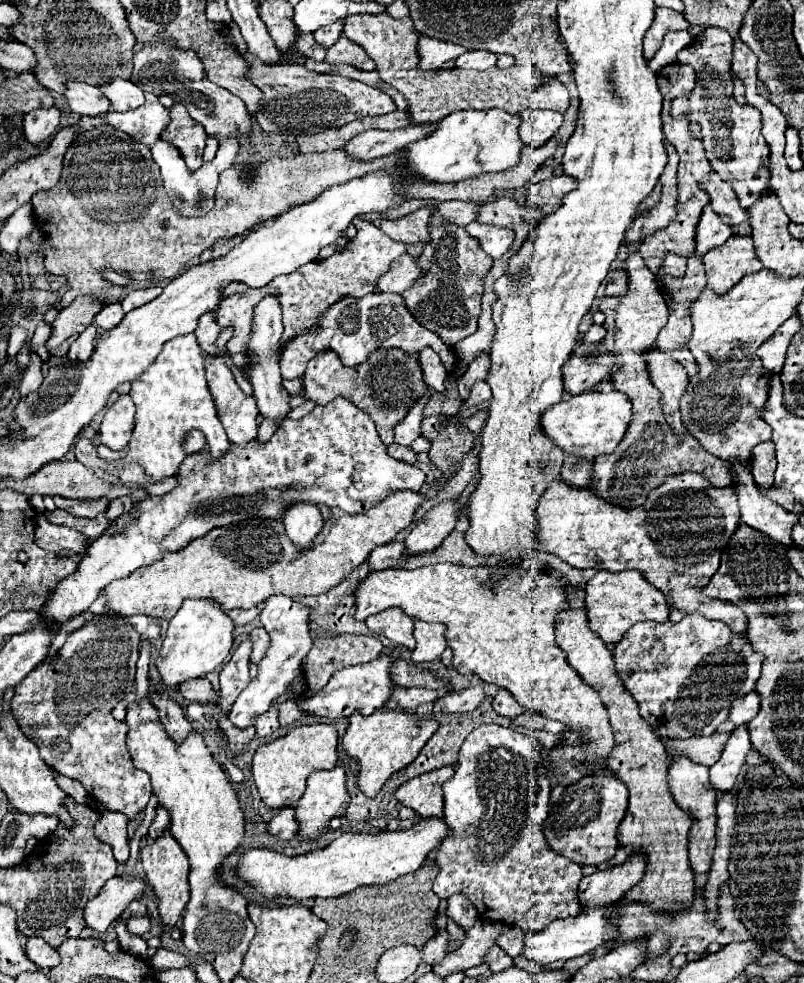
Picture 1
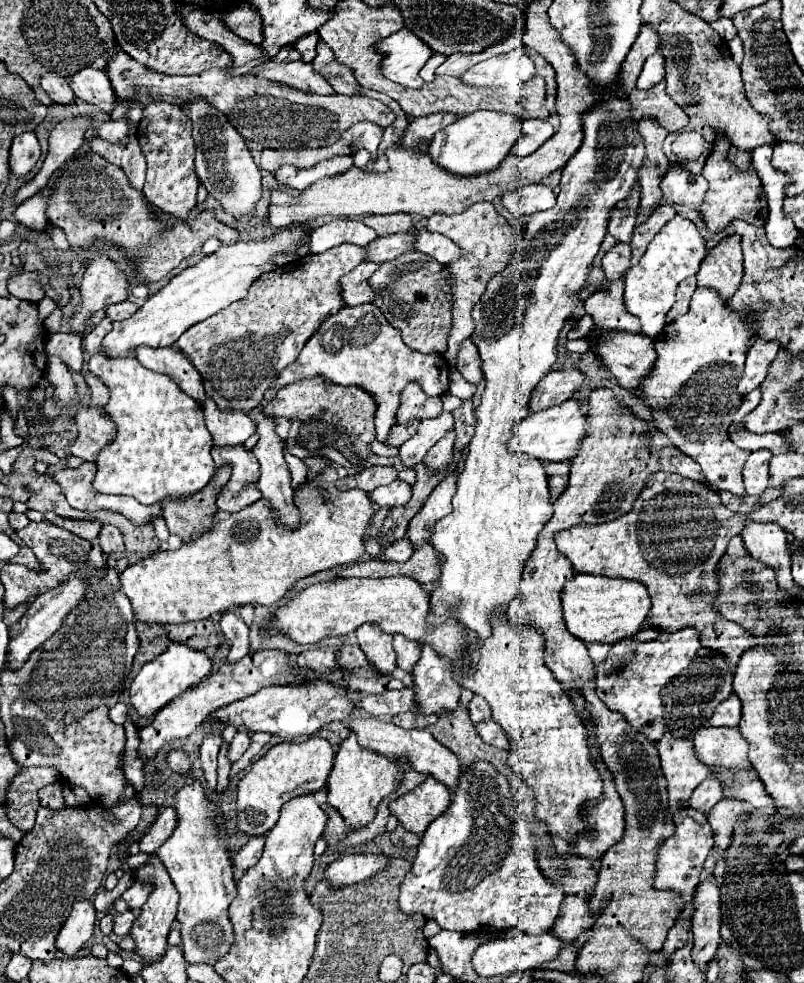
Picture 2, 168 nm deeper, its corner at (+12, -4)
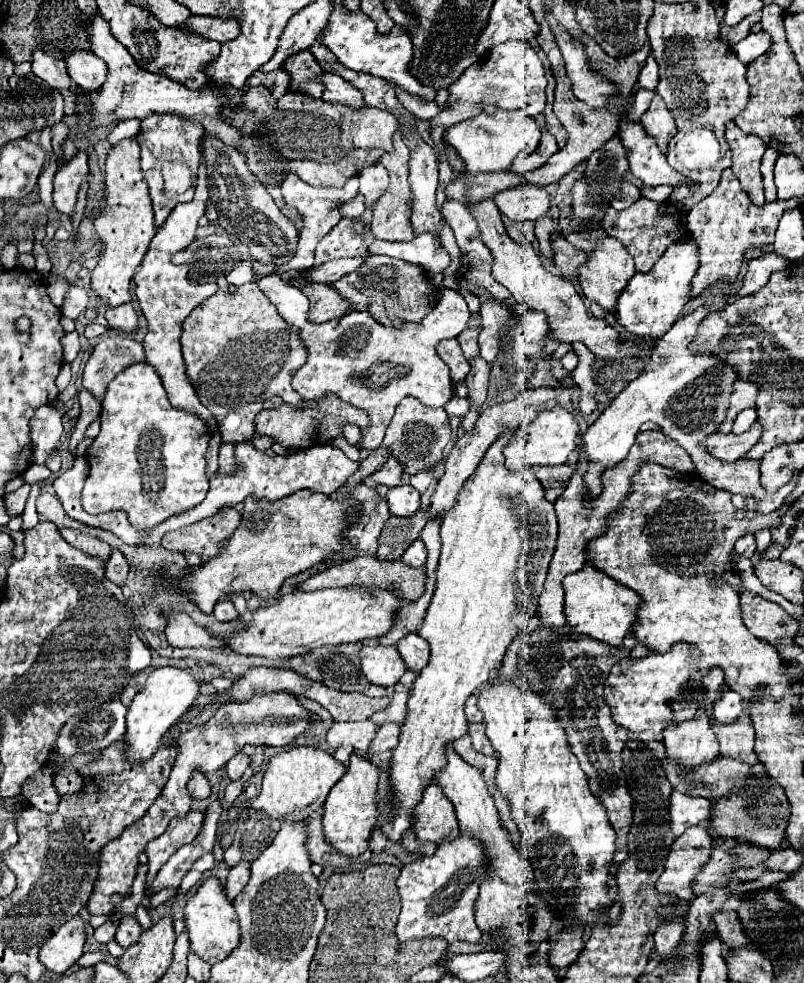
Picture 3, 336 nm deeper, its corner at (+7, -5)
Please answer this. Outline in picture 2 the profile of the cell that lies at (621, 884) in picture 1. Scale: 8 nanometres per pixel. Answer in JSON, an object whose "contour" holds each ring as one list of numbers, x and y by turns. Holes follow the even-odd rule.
{"contour":[[568,894,562,900,560,914,556,918,552,932,564,942,574,942,580,938,584,930,588,930,596,922,594,916,596,912,592,912,590,900,580,898,578,894]]}

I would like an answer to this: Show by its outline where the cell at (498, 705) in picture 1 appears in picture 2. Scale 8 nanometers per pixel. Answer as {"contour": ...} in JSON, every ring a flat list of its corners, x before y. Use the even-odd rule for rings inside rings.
{"contour":[[474,696,472,702,468,704,468,710,470,710,470,720,472,720,474,724,486,722,486,720,490,720,490,716,492,716,492,710,488,708,488,702,486,702,482,696]]}

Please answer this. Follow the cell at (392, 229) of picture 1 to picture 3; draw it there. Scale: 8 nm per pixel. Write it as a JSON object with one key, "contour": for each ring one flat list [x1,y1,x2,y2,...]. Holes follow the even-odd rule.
{"contour":[[397,131,395,137,393,137,393,145,395,145,395,151,393,153,385,153,381,157,381,163,383,167,389,171,389,187,387,191,383,193,383,197,377,201,375,209,373,209,373,219,371,219,371,233,373,237,379,237,383,241,411,241,415,235,413,235,413,227,411,227,411,221,409,221,409,215,411,215,411,209,407,205,409,197,411,197,411,191,409,191,409,183,407,183,407,161,409,161,409,149,407,145,401,141,401,133]]}

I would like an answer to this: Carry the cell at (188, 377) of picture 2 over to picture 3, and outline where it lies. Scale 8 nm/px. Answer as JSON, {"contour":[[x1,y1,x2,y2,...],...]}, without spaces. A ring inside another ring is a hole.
{"contour":[[107,335,97,343,85,365,83,387,103,401,109,381,125,367,139,361,145,361,141,343,127,335]]}

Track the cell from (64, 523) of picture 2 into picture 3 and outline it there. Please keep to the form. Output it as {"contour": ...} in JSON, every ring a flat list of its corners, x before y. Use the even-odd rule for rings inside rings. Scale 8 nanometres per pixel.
{"contour":[[61,529,61,535,63,535,63,539,65,539,69,545,81,549,81,551,87,553,89,557,97,557,97,559,101,559,103,563,107,563,109,555,111,555,111,547,109,547,107,543,103,543,103,541,99,541,99,539,95,539,95,537,89,537,89,535,85,535,85,533,79,533,79,531,75,531,75,529]]}

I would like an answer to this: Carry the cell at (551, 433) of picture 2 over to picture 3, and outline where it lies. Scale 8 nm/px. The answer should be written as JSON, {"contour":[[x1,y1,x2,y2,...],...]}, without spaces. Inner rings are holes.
{"contour":[[555,407,549,411,541,411,529,425,519,427,515,435,503,449,505,467,507,469,523,469,523,467,545,467,545,465,563,465,569,461,569,455,577,449,579,439,579,423,575,417,563,407]]}

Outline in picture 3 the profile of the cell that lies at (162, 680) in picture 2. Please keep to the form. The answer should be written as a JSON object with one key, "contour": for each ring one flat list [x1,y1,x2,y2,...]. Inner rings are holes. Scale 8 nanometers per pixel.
{"contour":[[159,667,159,669,155,669,149,677,147,677,147,683,145,683,145,687,143,687,143,691,141,693,137,693,135,695,135,699,133,699,133,703,131,703,131,707,129,707,129,713,127,713,127,735,125,735,125,739,123,739,123,743,127,745,127,749,125,749,125,759,127,761,131,761,131,763,135,763,135,765,139,765,139,763,143,763,143,761,147,761,149,757,153,757,153,753,155,753,155,749,159,749,159,745,161,745,161,739,163,739,163,735,177,723,177,719,193,705,193,699,199,695,199,685,197,685,197,681,193,679,193,675,189,673,189,671,185,671,185,669,171,669,171,667]]}

